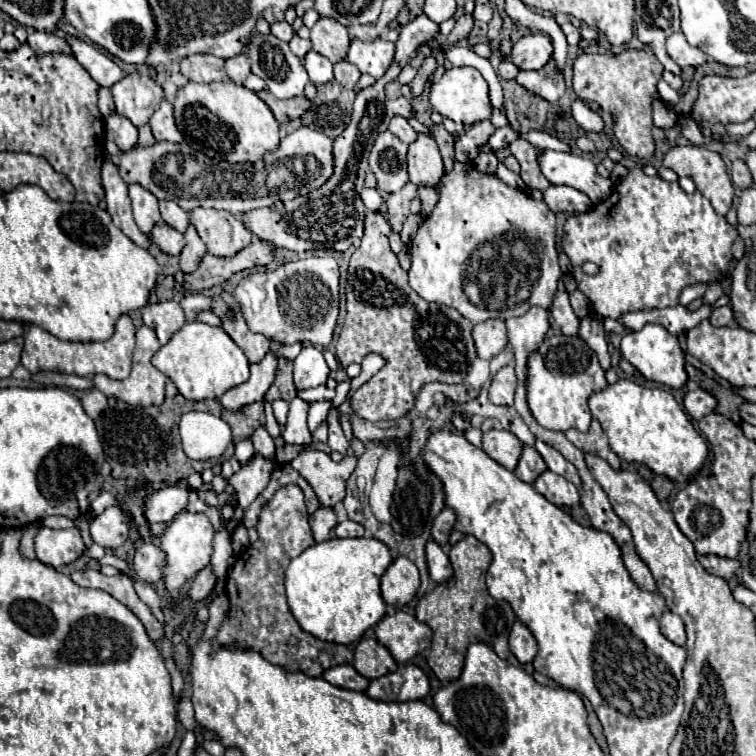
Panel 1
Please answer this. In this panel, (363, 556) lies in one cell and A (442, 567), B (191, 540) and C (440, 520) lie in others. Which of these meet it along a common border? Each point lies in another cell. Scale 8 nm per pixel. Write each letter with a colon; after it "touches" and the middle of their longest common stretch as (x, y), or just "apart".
A: apart
B: apart
C: apart

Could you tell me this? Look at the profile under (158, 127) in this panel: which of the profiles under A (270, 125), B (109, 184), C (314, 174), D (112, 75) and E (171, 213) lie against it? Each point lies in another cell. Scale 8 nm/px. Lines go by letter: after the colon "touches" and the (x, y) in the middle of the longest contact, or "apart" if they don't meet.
A: touches (175, 123)
B: apart
C: touches (170, 141)
D: apart
E: apart

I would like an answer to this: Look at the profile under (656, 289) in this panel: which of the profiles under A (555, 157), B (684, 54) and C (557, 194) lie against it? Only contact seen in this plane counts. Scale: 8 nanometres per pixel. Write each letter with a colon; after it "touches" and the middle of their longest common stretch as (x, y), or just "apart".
A: touches (607, 197)
B: apart
C: touches (582, 212)

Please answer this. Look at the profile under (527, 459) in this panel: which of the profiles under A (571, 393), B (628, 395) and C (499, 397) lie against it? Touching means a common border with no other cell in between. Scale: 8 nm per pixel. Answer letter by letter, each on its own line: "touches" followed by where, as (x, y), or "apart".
A: apart
B: apart
C: apart

